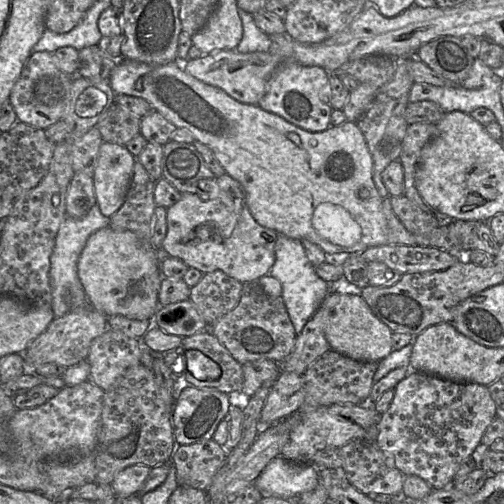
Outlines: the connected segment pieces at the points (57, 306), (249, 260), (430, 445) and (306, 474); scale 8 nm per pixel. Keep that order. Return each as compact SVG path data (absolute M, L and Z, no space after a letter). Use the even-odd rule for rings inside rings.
M95 204L81 218L66 218L56 235L53 251L50 256L49 279L51 288L51 306L55 318L60 318L73 308L90 306L83 286L77 275L77 262L88 238L97 230L109 226L109 219L104 217Z
M227 174L200 181L199 189L209 195L207 201L195 194L184 194L167 208L167 231L160 253L179 258L189 268L197 269L202 274L221 271L243 285L257 284L260 278L270 274L275 262L275 245L279 234L257 223L249 212L243 189Z
M411 371L396 385L388 410L380 415L376 444L393 457L404 476L416 475L433 489L443 489L453 484L462 462L482 449L484 433L498 417L496 407L488 386Z
M281 456L273 459L254 481L263 497L295 500L314 490L319 483L319 469L312 463L289 461Z

